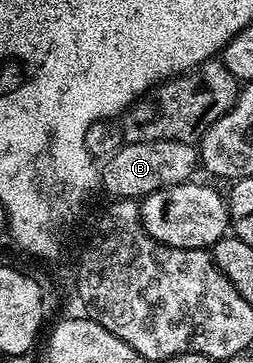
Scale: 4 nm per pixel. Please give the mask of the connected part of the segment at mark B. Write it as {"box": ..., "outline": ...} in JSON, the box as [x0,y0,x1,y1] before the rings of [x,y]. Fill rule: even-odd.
{"box":[99,140,199,200],"outline":[[[155,140],[154,142],[126,142],[110,158],[104,159],[99,170],[99,186],[114,199],[140,200],[146,194],[168,186],[178,186],[194,177],[193,169],[199,166],[199,150],[194,143],[179,140]]]}

